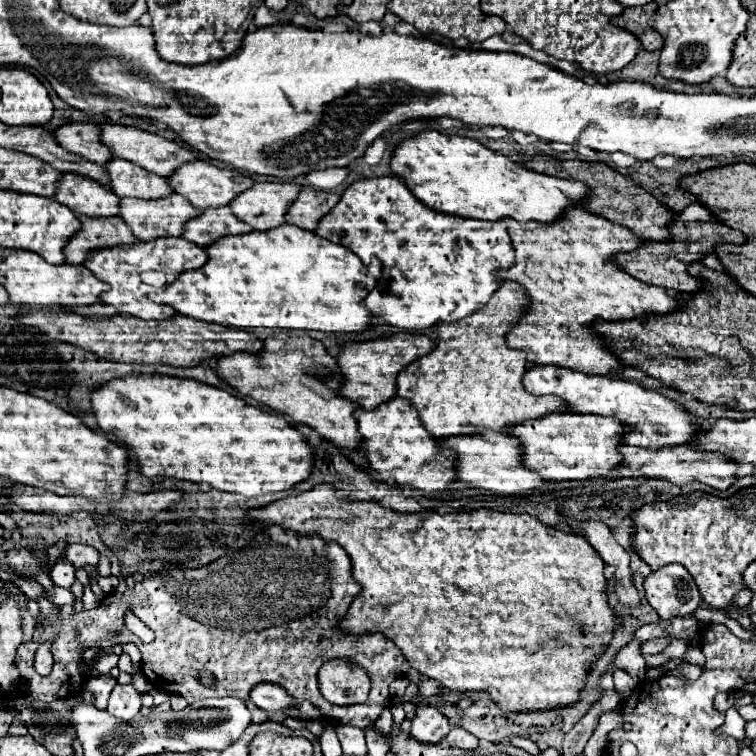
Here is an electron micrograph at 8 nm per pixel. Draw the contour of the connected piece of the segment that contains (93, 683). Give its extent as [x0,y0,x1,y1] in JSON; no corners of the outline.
[85,675,117,711]

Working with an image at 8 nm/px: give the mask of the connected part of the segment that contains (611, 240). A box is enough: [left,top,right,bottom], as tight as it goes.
[499,207,677,375]

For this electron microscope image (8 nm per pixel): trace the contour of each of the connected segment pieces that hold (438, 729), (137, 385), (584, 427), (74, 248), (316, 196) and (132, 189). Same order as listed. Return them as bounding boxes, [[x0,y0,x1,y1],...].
[[411,705,451,743],[89,375,311,497],[505,413,627,481],[65,215,137,265],[285,185,339,231],[105,159,173,199]]

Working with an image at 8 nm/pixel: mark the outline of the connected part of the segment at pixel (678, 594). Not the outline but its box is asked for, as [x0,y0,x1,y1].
[645,565,699,619]

